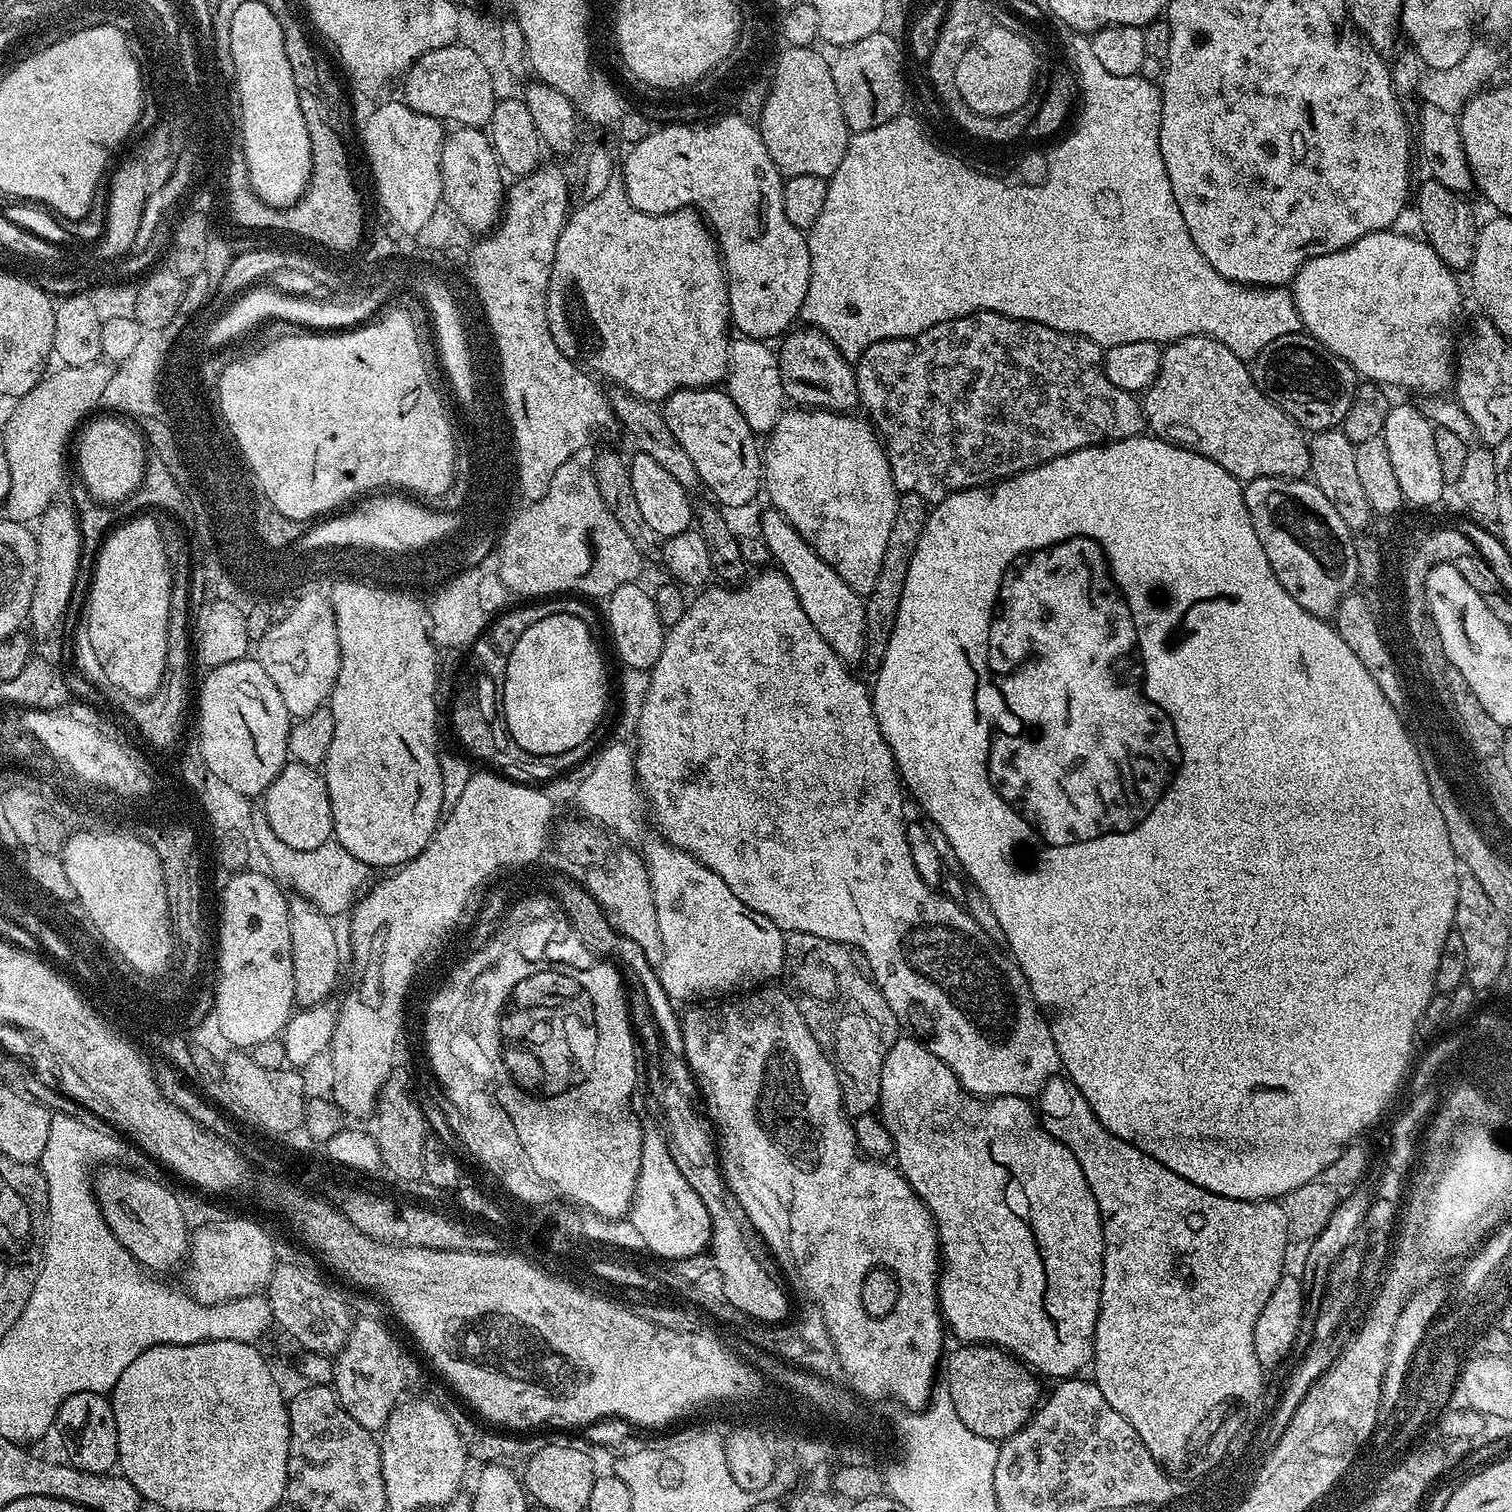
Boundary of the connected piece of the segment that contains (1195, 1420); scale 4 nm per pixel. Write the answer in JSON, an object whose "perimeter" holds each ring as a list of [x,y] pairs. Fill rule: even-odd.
{"perimeter":[[[1057,1074],[1044,1083],[1038,1097],[1038,1115],[1040,1123],[1055,1140],[1060,1140],[1078,1158],[1078,1166],[1082,1166],[1082,1174],[1086,1174],[1086,1182],[1090,1182],[1090,1190],[1098,1202],[1100,1221],[1104,1223],[1104,1277],[1100,1291],[1100,1313],[1096,1323],[1096,1336],[1092,1339],[1091,1371],[1096,1371],[1094,1383],[1102,1390],[1106,1402],[1138,1430],[1138,1438],[1150,1450],[1160,1467],[1168,1473],[1173,1481],[1189,1482],[1198,1478],[1198,1470],[1212,1468],[1215,1461],[1221,1461],[1220,1455],[1226,1451],[1226,1445],[1236,1428],[1245,1431],[1247,1420],[1252,1411],[1259,1409],[1260,1372],[1255,1372],[1254,1362],[1254,1322],[1258,1322],[1258,1314],[1262,1314],[1262,1306],[1270,1302],[1270,1294],[1274,1294],[1274,1286],[1278,1286],[1283,1274],[1283,1256],[1286,1254],[1288,1242],[1288,1223],[1283,1207],[1271,1200],[1235,1200],[1222,1194],[1214,1194],[1202,1186],[1194,1186],[1182,1174],[1174,1174],[1162,1162],[1150,1158],[1142,1150],[1128,1144],[1122,1138],[1110,1134],[1102,1122],[1090,1110],[1086,1098],[1069,1080],[1067,1075]]]}

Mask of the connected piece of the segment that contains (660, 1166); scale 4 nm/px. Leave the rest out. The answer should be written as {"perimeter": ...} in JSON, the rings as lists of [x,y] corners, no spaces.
{"perimeter":[[[655,1122],[643,1125],[642,1166],[638,1166],[638,1182],[634,1190],[630,1219],[642,1234],[644,1248],[665,1261],[690,1258],[708,1248],[710,1214],[702,1206],[702,1198],[694,1194],[690,1182],[678,1171],[677,1163],[670,1158],[669,1147],[660,1126]]]}

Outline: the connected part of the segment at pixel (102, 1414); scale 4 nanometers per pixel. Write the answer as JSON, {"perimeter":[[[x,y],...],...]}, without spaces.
{"perimeter":[[[79,1392],[62,1402],[56,1415],[55,1431],[60,1431],[60,1440],[68,1451],[67,1463],[87,1472],[108,1474],[117,1467],[118,1426],[114,1422],[111,1399],[98,1392]]]}

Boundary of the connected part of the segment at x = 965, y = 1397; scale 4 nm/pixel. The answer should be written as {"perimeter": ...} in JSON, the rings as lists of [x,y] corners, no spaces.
{"perimeter":[[[970,1344],[947,1357],[946,1387],[962,1423],[982,1438],[1003,1442],[1032,1419],[1042,1400],[1037,1377],[1017,1357],[1003,1348],[987,1344]]]}

